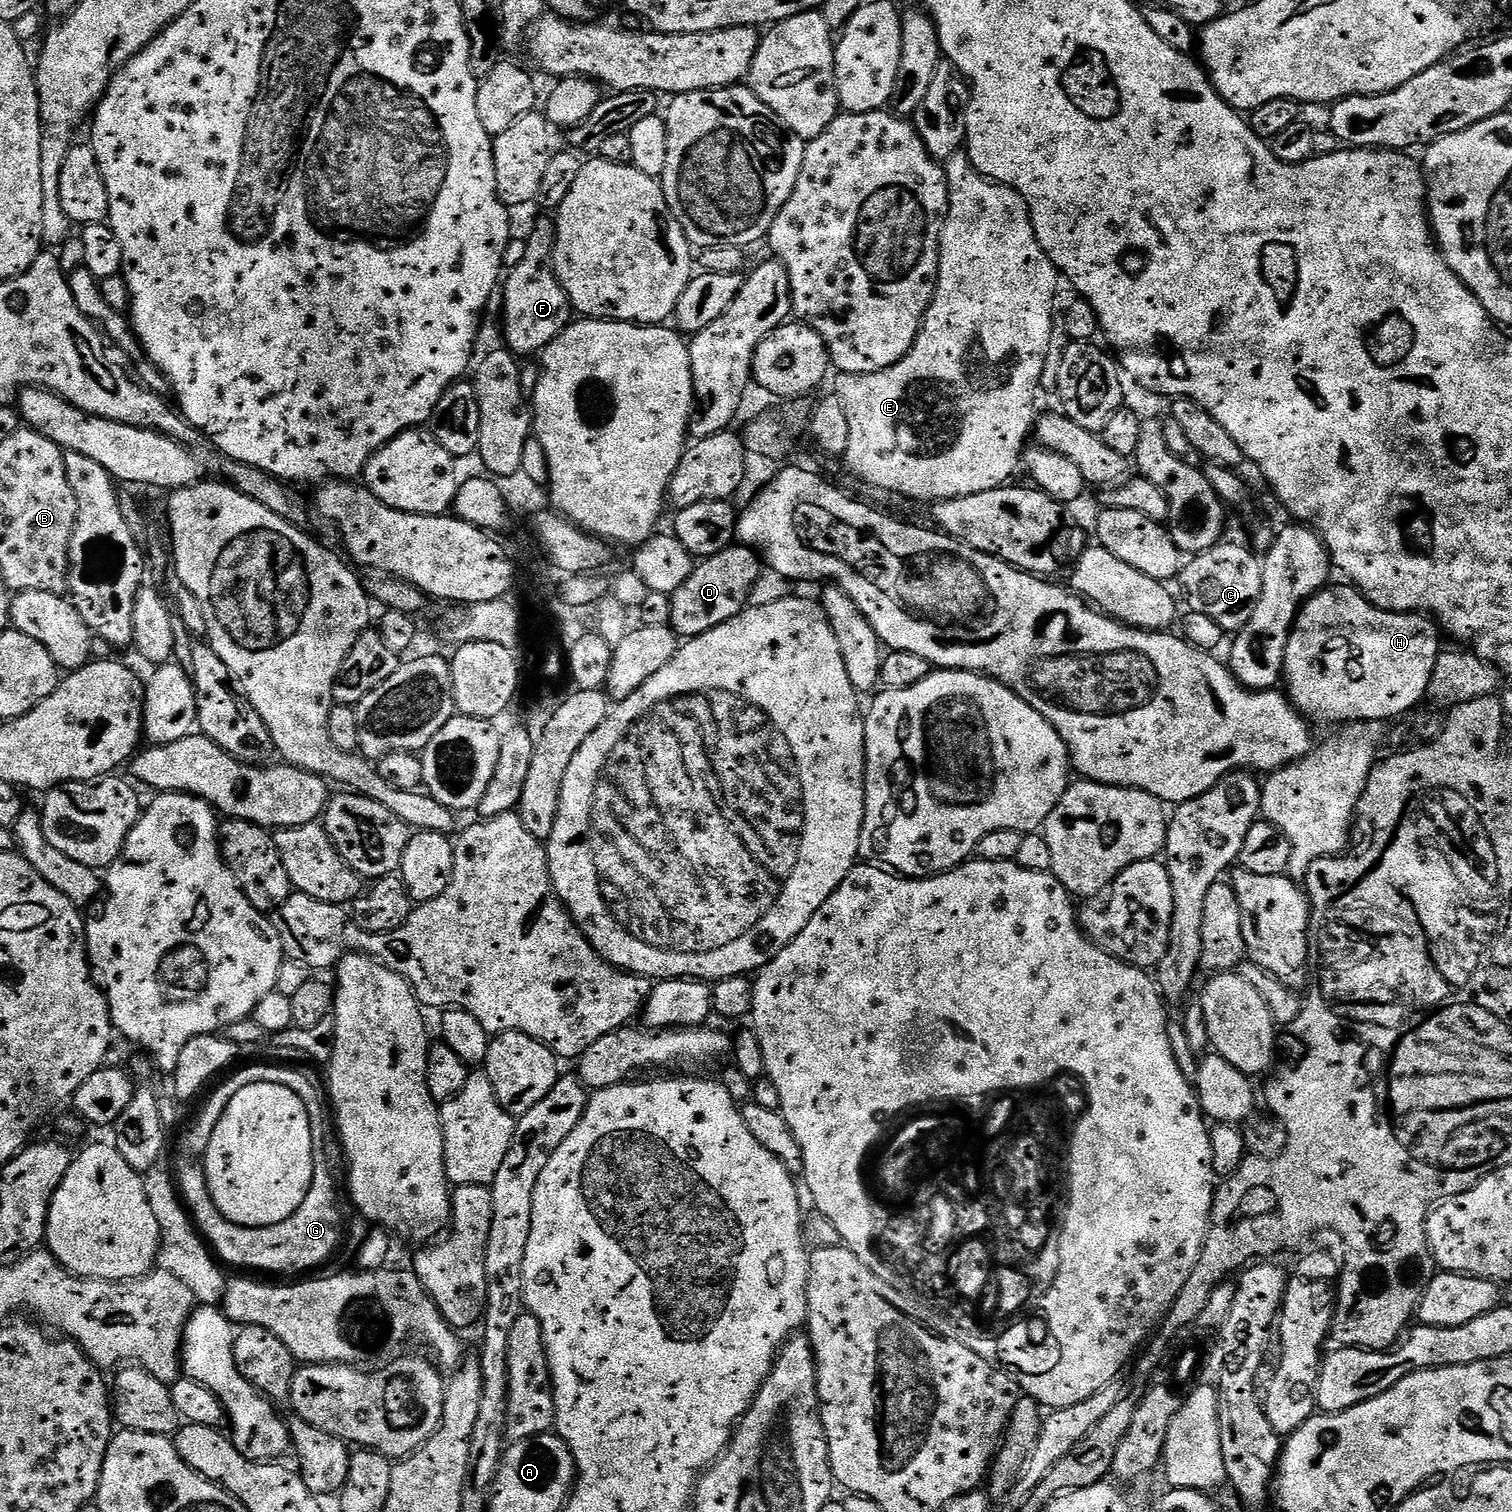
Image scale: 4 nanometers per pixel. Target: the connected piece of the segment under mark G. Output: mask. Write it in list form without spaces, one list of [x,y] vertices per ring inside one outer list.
[[[324,1162],[317,1163],[314,1174],[312,1175],[312,1185],[310,1190],[306,1194],[306,1198],[302,1202],[302,1206],[298,1206],[298,1210],[294,1210],[294,1214],[290,1214],[290,1218],[286,1218],[286,1222],[278,1222],[274,1226],[262,1226],[261,1228],[247,1228],[246,1226],[238,1226],[234,1222],[227,1220],[223,1214],[217,1208],[186,1208],[188,1215],[191,1217],[192,1223],[195,1225],[195,1231],[200,1234],[201,1237],[206,1241],[207,1247],[211,1249],[213,1253],[221,1261],[225,1260],[228,1264],[233,1264],[236,1268],[249,1268],[249,1273],[260,1274],[256,1272],[304,1272],[300,1274],[308,1274],[311,1268],[319,1266],[323,1260],[328,1260],[332,1256],[332,1251],[340,1244],[340,1204],[336,1201],[336,1180],[328,1173],[328,1168],[324,1165]]]

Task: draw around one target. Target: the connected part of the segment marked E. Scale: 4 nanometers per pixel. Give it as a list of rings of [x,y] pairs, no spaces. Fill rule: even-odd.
[[[967,151],[955,152],[946,161],[948,174],[948,213],[944,215],[944,225],[940,231],[940,269],[936,279],[936,293],[928,312],[924,315],[924,325],[916,335],[911,350],[903,356],[893,368],[887,368],[874,374],[837,375],[834,394],[842,398],[842,406],[846,406],[846,418],[850,418],[850,446],[842,458],[848,468],[860,480],[881,488],[884,492],[897,492],[908,500],[957,500],[960,496],[982,494],[986,490],[1005,487],[1008,480],[1016,472],[1020,464],[1020,451],[1024,443],[1030,440],[1030,433],[1038,419],[1036,412],[1036,394],[1041,391],[1040,379],[1042,368],[1049,349],[1052,324],[1052,309],[1055,306],[1054,292],[1058,273],[1050,262],[1050,258],[1038,246],[1038,238],[1034,234],[1032,219],[1028,213],[1022,194],[1018,194],[1007,184],[996,184],[987,180],[972,167]]]

